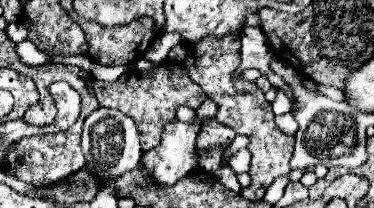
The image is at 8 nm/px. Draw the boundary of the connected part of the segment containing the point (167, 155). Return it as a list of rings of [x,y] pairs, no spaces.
[[[205,99],[203,105],[197,109],[197,121],[195,121],[193,125],[187,125],[187,123],[181,123],[181,121],[169,123],[169,125],[165,127],[163,135],[161,135],[161,143],[159,143],[155,149],[143,153],[143,157],[141,157],[141,171],[147,173],[147,175],[151,175],[151,179],[153,179],[159,187],[163,187],[163,189],[175,185],[181,177],[189,175],[191,169],[197,165],[195,159],[193,159],[193,149],[195,149],[199,125],[201,125],[201,121],[203,121],[205,117],[215,117],[215,113],[217,113],[217,105],[215,105],[211,99]]]

